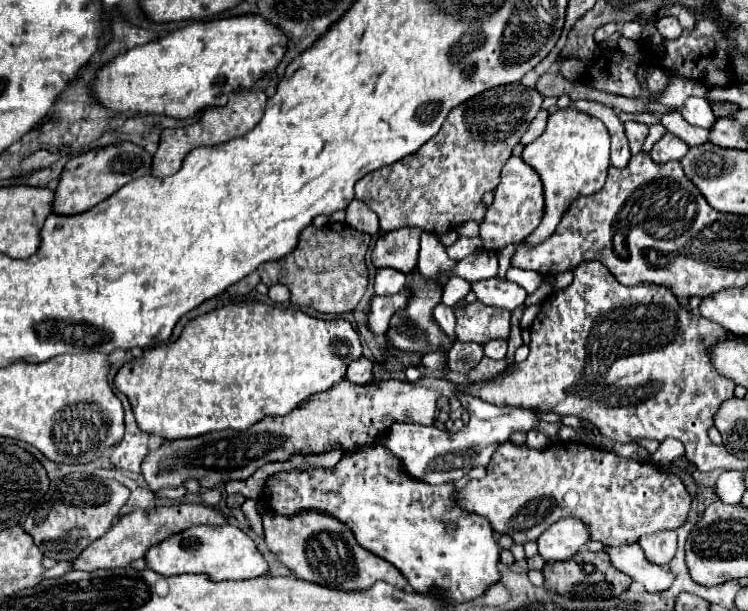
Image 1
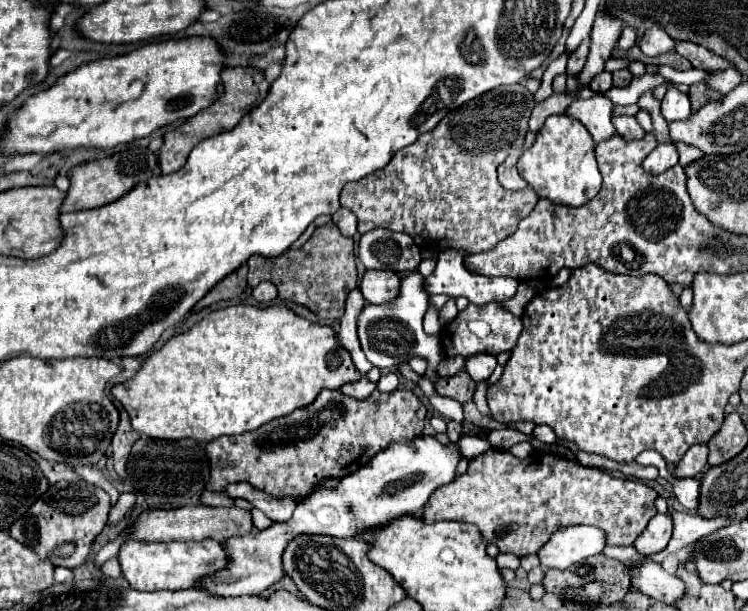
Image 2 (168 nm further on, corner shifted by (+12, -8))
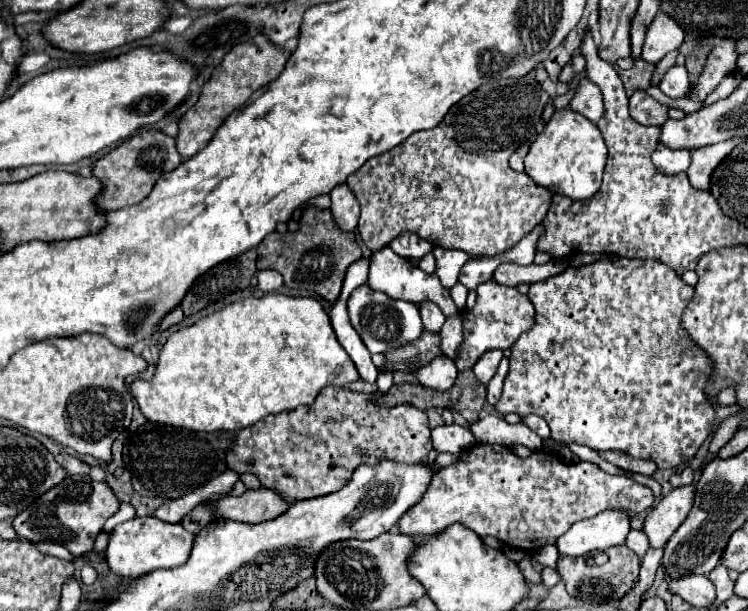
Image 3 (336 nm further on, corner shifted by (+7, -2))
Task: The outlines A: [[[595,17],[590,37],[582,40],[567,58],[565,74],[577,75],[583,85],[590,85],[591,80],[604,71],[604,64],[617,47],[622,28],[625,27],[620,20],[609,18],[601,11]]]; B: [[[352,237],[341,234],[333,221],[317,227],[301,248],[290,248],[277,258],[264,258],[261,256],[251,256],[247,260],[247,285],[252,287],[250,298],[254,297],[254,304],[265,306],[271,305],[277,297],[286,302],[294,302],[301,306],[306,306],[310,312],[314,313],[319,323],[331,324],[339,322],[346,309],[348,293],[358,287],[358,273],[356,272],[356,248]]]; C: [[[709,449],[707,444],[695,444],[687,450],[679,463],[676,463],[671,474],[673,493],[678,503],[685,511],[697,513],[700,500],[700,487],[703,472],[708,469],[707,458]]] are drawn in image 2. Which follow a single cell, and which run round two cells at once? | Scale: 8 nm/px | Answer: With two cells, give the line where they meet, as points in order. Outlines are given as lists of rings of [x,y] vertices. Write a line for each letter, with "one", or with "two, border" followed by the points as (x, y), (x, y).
A: two, border (589, 37), (590, 44), (587, 57), (577, 75)
B: two, border (253, 289), (261, 281), (266, 280), (275, 287), (278, 296)
C: two, border (672, 478), (694, 476), (699, 478)

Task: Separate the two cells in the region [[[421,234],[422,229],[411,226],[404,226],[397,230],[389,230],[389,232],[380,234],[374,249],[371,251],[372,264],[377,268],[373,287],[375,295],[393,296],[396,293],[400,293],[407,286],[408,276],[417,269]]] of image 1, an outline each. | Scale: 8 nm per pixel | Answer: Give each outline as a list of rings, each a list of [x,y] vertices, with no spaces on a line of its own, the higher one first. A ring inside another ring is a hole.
[[[404,226],[397,230],[383,232],[371,251],[375,268],[393,268],[411,275],[417,269],[422,229]]]
[[[378,268],[374,281],[375,295],[393,296],[408,284],[408,276],[393,268]]]

